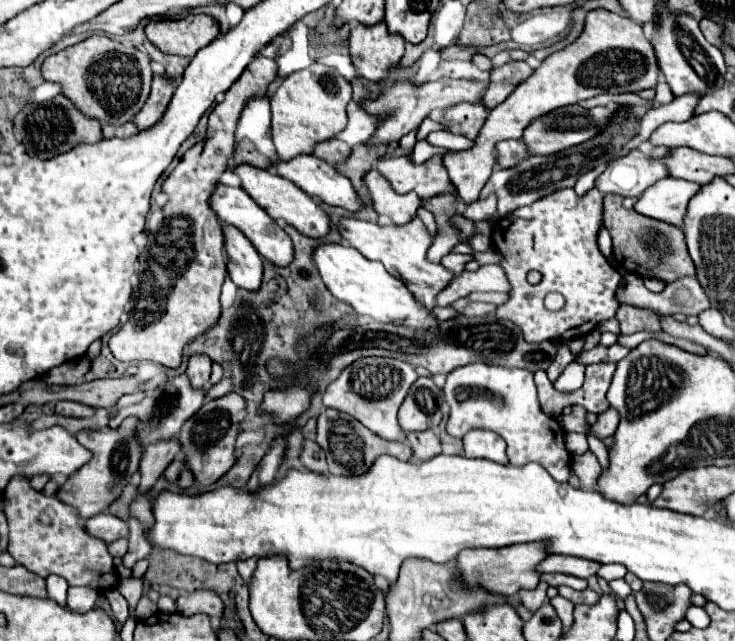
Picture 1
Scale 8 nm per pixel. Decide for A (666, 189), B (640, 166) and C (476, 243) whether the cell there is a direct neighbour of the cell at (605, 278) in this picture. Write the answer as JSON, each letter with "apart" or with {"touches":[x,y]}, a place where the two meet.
{"A":"apart","B":{"touches":[598,190]},"C":{"touches":[492,242]}}

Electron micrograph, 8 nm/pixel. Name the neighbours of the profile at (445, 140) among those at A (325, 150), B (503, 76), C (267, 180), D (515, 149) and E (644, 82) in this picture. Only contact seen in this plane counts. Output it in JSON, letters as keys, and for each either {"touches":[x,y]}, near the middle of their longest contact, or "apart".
{"A":"apart","B":"apart","C":"apart","D":"apart","E":{"touches":[462,149]}}

